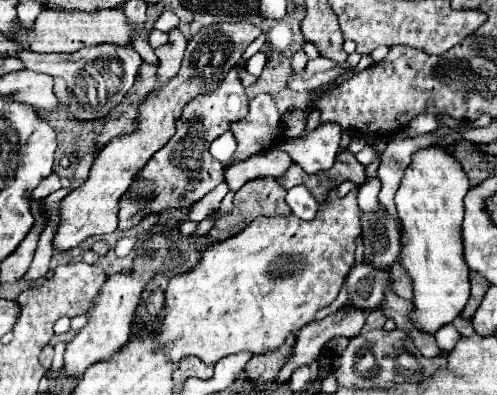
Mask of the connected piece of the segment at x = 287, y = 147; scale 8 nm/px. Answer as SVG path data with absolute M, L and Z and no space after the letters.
M320 123L304 137L284 137L276 149L286 151L306 173L318 173L334 165L334 157L340 149L340 135L340 125Z

